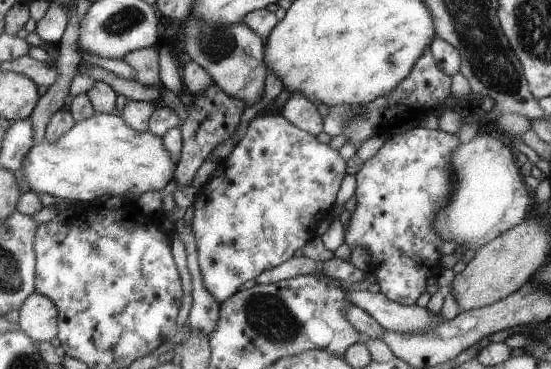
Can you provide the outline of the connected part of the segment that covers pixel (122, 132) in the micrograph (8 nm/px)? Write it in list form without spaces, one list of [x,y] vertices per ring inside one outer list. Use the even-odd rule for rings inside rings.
[[[94,113],[93,116],[76,122],[76,124],[61,138],[47,140],[43,138],[39,144],[33,147],[25,158],[21,160],[21,172],[23,172],[23,184],[29,186],[35,194],[49,194],[59,199],[64,198],[71,202],[91,203],[101,196],[112,194],[121,196],[124,203],[135,203],[137,198],[145,192],[162,190],[174,179],[175,164],[165,150],[164,139],[151,132],[137,132],[131,126],[123,122],[119,114]]]

